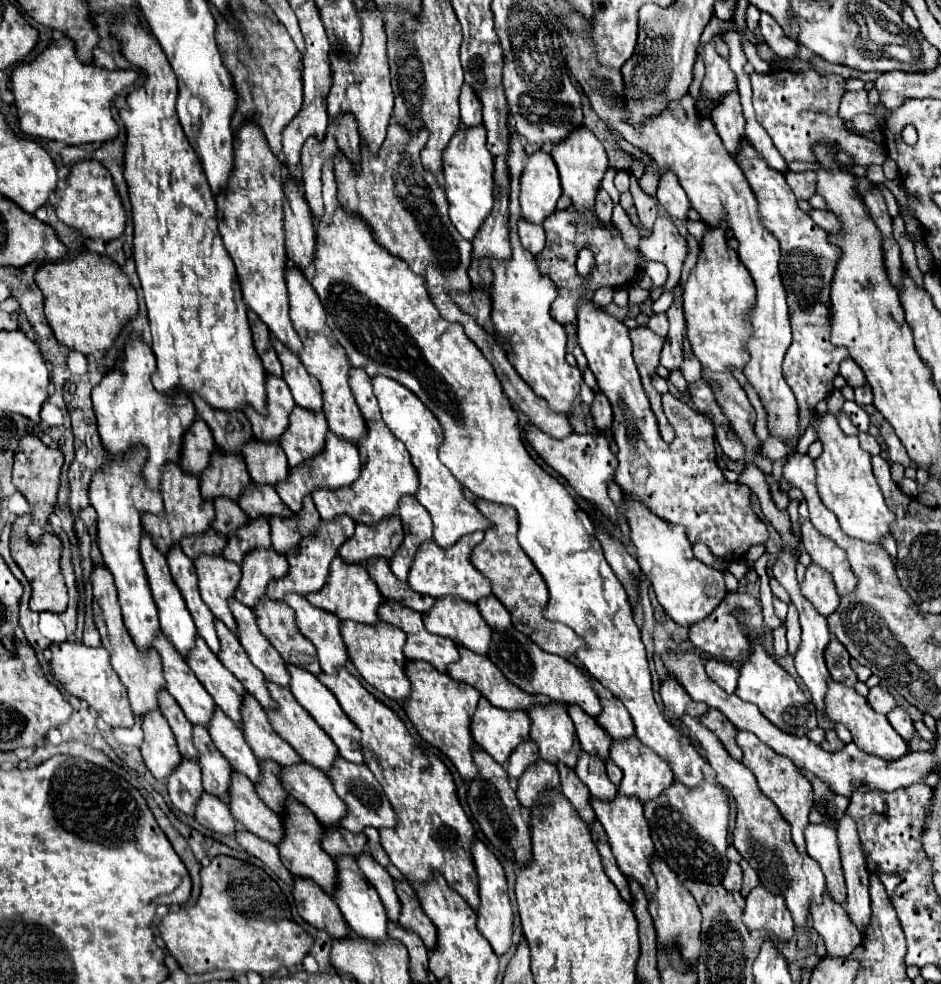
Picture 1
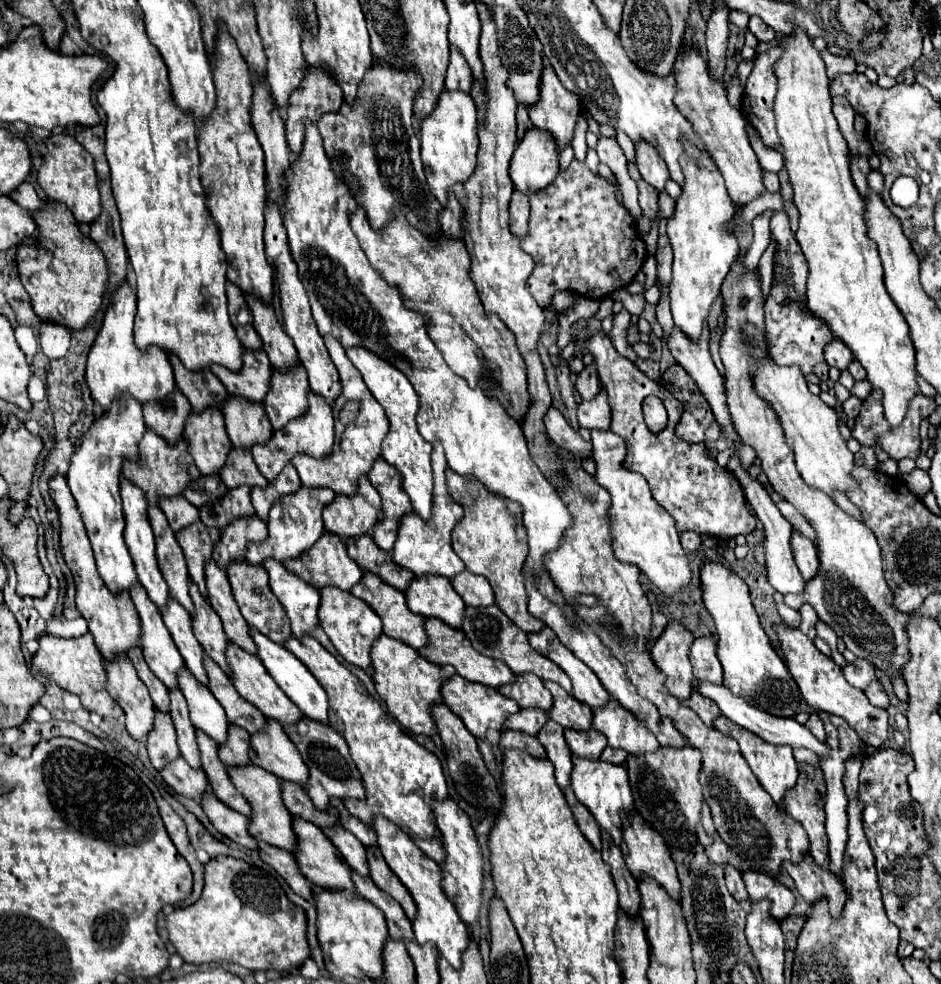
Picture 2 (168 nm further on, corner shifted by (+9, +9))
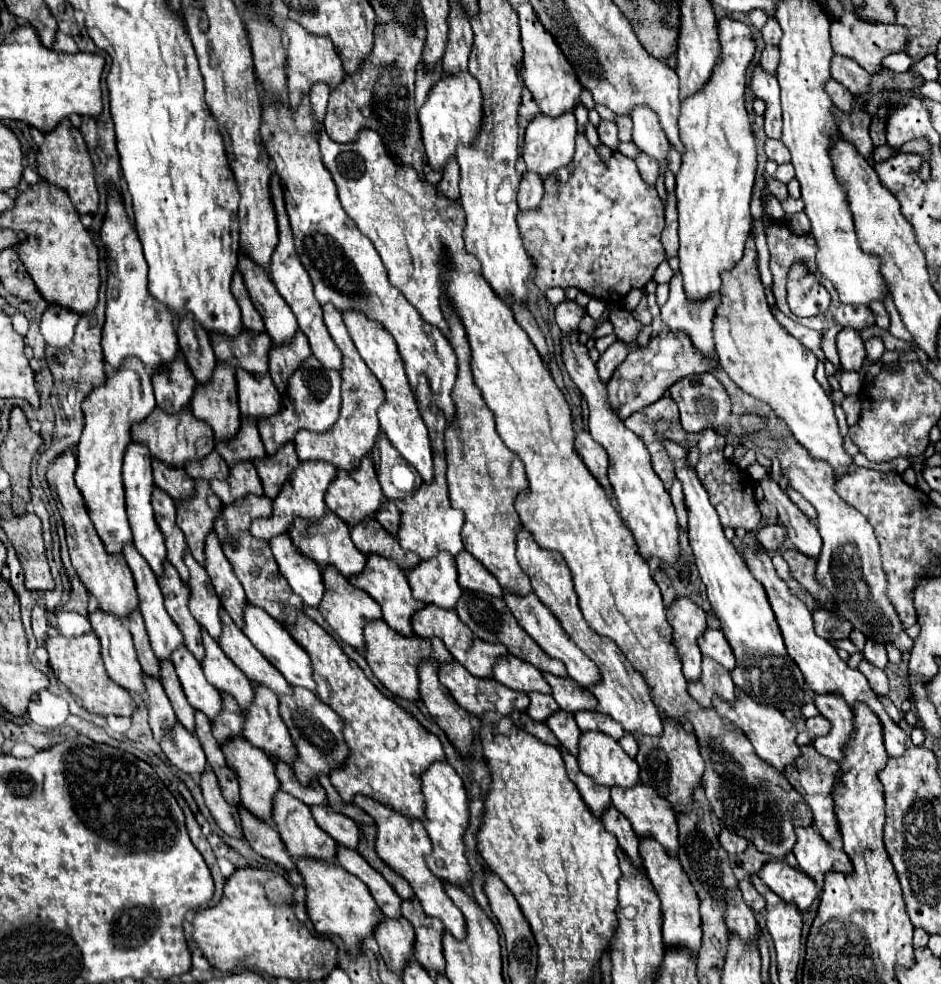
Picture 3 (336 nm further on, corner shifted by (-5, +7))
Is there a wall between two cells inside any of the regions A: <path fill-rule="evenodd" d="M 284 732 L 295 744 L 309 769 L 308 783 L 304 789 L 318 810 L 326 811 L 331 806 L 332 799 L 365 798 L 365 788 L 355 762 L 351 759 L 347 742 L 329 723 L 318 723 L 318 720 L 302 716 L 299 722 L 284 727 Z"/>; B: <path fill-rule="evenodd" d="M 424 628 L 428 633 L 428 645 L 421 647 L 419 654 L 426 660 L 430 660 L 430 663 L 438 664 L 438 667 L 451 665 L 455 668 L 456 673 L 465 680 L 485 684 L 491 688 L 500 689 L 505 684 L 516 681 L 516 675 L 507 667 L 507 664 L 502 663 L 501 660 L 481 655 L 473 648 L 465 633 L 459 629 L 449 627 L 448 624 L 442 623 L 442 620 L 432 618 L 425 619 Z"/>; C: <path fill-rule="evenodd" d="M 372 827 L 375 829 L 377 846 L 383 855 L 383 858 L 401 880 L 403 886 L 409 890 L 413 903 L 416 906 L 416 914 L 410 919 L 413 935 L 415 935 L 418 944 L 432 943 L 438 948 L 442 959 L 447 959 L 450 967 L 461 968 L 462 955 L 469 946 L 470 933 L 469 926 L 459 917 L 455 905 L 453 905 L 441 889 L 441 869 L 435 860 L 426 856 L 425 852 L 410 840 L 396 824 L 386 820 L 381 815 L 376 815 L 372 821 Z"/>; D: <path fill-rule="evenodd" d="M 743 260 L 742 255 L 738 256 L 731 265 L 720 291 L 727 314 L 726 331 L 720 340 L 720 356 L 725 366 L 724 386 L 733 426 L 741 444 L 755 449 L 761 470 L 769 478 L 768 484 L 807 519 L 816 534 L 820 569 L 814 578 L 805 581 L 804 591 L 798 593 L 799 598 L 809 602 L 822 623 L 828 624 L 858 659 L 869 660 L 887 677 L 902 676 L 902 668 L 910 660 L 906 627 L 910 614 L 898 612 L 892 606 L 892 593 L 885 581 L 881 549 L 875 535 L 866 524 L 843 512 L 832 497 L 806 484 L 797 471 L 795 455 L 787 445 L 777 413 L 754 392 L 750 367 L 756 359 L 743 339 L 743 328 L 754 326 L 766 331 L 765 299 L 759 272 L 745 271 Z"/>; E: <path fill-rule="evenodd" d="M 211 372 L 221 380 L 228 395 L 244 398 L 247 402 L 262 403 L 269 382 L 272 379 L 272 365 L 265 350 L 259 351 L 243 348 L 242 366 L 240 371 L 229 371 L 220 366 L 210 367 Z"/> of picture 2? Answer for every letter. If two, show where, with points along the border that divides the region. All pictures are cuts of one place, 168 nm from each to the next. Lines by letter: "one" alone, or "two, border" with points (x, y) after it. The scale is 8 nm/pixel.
A: one
B: one
C: one
D: one
E: one

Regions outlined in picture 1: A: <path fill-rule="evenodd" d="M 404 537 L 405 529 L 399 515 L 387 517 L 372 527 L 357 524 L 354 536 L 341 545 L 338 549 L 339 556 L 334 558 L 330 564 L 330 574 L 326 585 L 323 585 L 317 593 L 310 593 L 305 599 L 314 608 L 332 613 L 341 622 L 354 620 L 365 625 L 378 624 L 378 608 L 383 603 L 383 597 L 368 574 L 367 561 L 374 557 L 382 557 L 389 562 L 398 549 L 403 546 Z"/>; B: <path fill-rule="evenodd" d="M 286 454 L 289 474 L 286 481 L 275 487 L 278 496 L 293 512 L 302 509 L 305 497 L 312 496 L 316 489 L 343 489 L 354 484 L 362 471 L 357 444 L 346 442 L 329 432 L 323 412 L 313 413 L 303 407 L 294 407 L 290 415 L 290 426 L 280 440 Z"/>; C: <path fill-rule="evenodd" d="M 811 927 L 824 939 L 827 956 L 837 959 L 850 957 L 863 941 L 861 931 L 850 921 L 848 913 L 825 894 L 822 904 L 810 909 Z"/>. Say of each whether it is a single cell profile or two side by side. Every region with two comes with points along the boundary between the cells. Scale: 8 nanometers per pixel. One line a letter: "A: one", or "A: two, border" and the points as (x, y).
A: two, border (338, 556), (345, 562), (359, 563), (366, 566)
B: two, border (329, 432), (325, 436), (320, 454), (289, 470)
C: one

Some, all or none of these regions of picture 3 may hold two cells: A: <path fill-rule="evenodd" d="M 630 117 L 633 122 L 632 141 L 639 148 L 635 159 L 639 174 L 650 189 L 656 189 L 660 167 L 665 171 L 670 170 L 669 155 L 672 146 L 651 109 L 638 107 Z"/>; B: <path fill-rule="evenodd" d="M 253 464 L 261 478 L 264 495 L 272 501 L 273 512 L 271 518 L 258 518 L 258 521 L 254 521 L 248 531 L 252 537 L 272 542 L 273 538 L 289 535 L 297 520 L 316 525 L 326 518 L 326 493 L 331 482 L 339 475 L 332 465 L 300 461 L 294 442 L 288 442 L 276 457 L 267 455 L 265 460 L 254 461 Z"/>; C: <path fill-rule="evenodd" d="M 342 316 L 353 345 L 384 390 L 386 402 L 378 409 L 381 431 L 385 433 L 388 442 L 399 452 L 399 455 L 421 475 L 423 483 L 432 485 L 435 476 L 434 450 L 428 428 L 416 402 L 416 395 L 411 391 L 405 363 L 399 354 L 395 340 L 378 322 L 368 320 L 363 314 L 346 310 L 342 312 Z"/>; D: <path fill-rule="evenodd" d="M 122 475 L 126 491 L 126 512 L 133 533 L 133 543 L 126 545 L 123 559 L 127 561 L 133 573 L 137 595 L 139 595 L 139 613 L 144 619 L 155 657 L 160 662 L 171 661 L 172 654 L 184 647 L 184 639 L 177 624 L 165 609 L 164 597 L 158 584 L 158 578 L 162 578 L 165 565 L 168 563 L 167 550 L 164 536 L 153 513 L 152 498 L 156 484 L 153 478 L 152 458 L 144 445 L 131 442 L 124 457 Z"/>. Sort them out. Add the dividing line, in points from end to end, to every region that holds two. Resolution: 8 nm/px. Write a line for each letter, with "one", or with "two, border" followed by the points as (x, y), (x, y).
A: two, border (639, 150), (646, 153), (660, 166)
B: two, border (301, 461), (294, 472), (282, 484), (281, 490), (271, 500)
C: one
D: two, border (131, 543), (145, 560), (158, 577)

